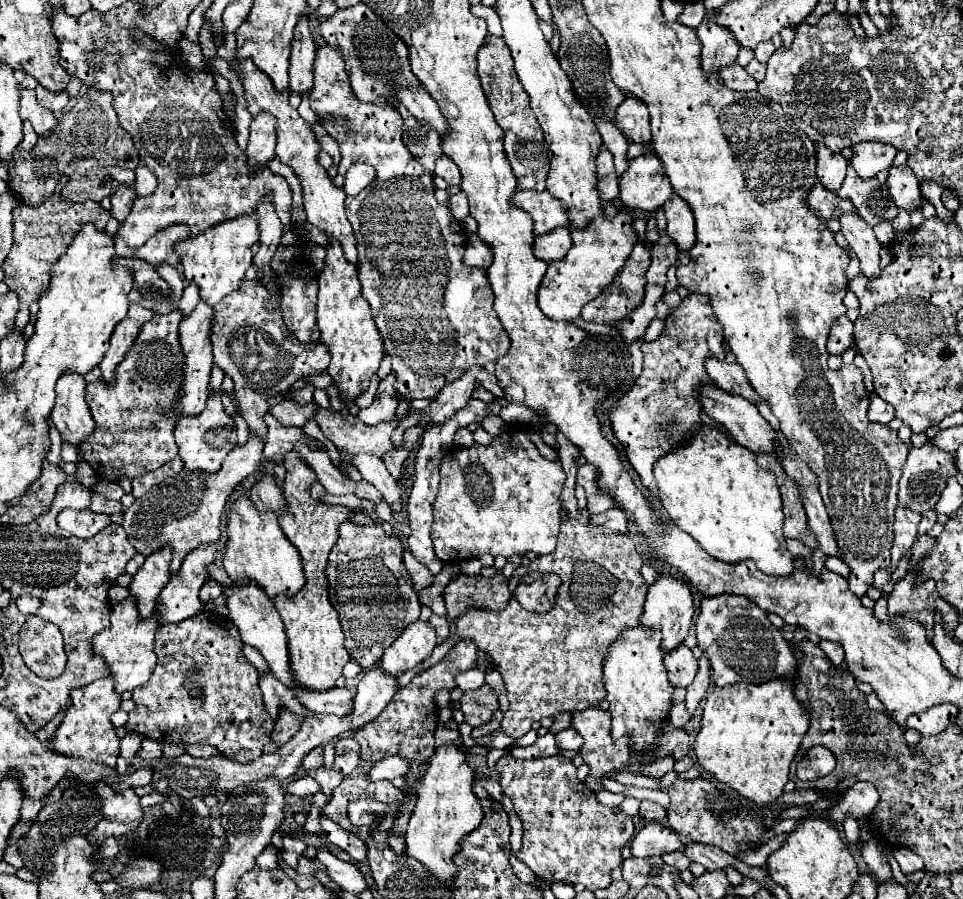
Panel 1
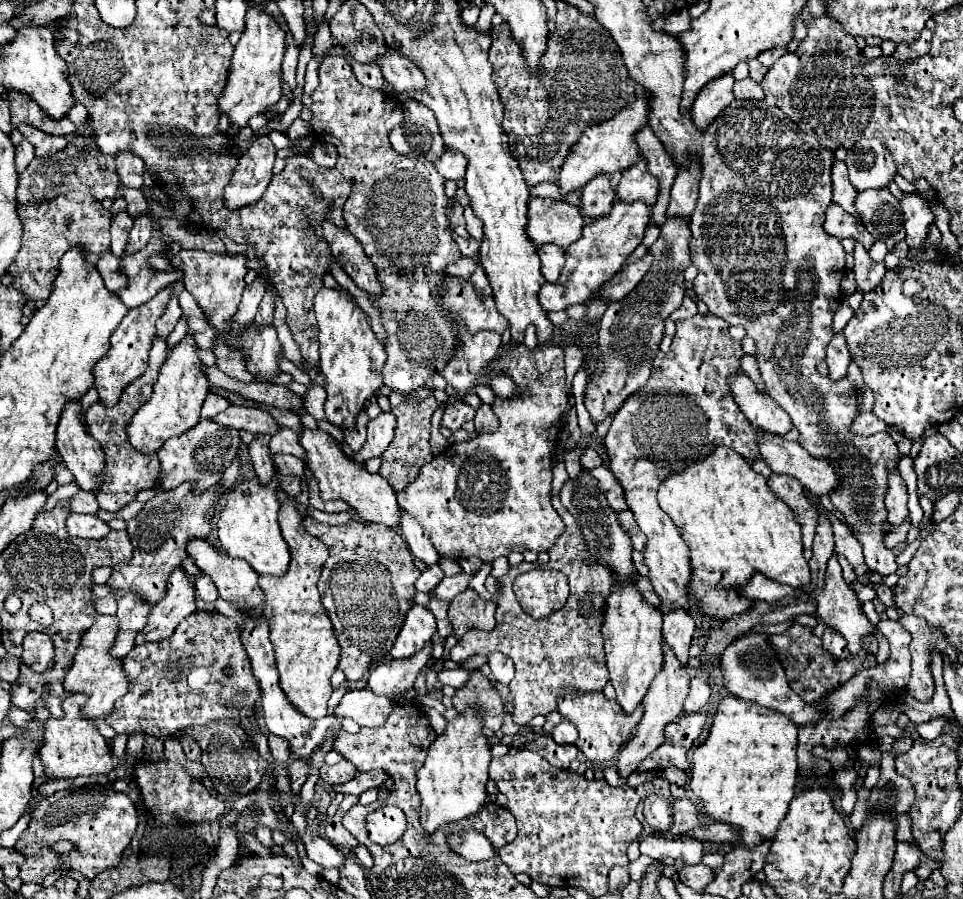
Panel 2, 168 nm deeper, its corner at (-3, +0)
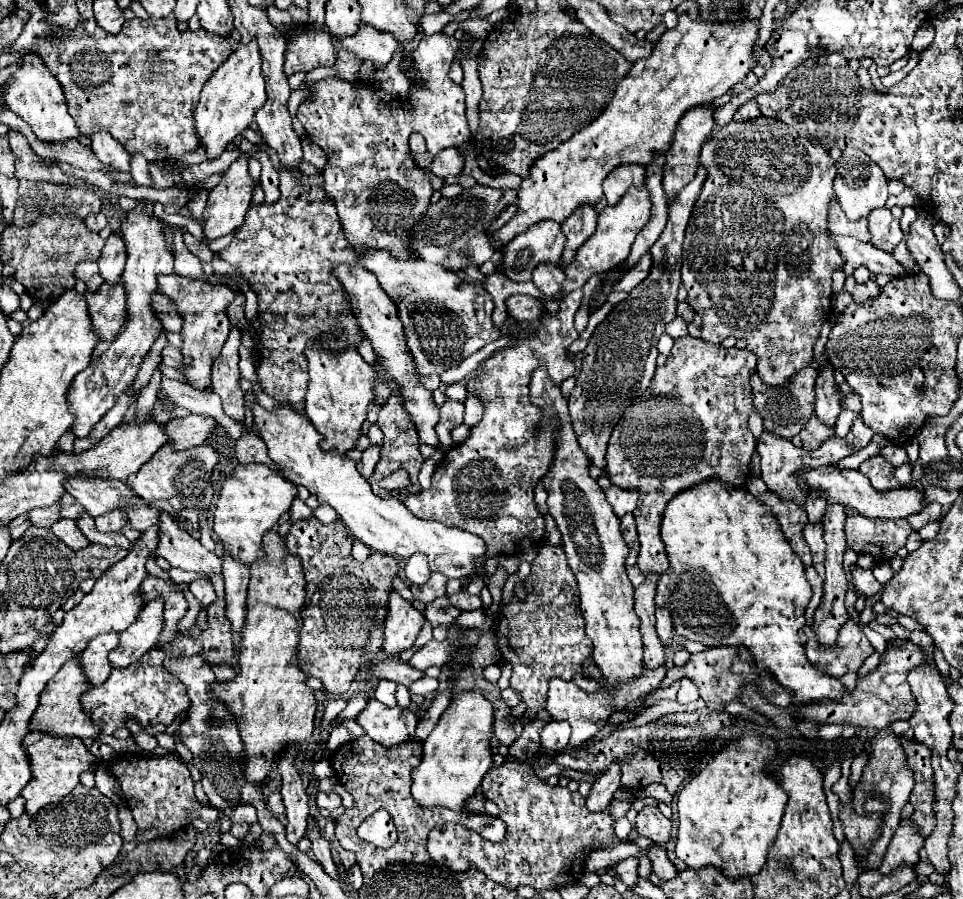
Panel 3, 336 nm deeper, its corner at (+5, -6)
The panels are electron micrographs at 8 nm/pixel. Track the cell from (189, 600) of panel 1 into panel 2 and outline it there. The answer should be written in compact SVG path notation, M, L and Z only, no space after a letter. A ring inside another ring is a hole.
M178 566L168 582L166 598L160 600L150 612L148 624L136 636L136 644L158 642L168 638L174 632L174 628L194 612L196 612L196 588L192 584L190 574L182 566Z

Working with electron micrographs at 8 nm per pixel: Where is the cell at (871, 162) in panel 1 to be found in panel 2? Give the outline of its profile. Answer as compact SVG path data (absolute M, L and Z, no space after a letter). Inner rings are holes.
M860 140L848 150L844 162L856 190L884 188L896 174L892 154L880 140Z

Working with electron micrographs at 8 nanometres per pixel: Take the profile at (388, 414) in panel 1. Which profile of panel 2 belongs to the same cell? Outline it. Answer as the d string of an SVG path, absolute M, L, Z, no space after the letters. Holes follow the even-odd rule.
M380 412L374 420L368 422L368 438L364 448L352 456L354 462L366 462L372 456L380 456L384 448L392 442L396 428L396 416L392 412Z

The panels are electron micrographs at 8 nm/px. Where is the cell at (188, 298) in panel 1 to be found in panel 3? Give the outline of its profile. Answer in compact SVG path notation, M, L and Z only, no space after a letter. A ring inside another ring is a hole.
M154 372L150 384L144 388L144 394L140 394L138 400L136 400L136 416L140 416L140 420L146 418L146 412L152 412L152 408L158 400L156 392L158 392L158 386L160 386L160 378L162 378L162 372Z

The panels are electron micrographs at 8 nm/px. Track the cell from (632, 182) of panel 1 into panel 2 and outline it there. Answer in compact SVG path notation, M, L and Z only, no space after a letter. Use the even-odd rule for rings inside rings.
M638 160L622 172L622 180L616 188L616 194L624 202L642 200L648 206L654 206L660 194L660 182L646 170L646 162Z

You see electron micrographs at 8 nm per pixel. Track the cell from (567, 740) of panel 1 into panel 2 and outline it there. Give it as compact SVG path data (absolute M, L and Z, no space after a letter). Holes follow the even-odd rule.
M564 720L564 722L560 722L560 724L552 730L552 738L554 738L556 742L560 742L560 744L574 744L576 738L578 738L578 734L576 734L576 728L574 728L568 720Z

